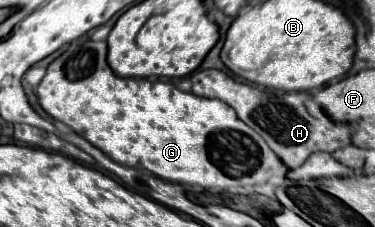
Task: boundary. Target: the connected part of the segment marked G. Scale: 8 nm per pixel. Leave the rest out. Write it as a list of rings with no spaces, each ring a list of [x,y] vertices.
[[[88,35],[72,41],[66,51],[48,65],[38,85],[42,109],[114,161],[128,167],[142,165],[172,183],[228,189],[286,177],[288,169],[282,161],[230,105],[180,91],[172,83],[152,83],[149,77],[118,77],[114,71],[110,71],[110,77],[92,77],[94,69],[106,69],[106,55],[106,41],[92,41]]]

